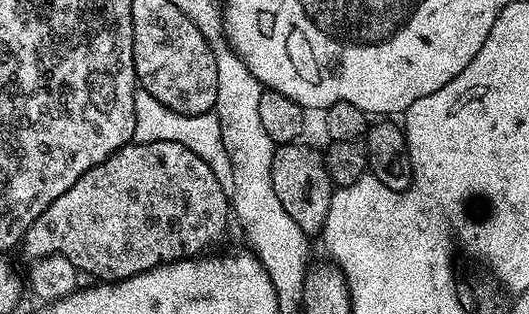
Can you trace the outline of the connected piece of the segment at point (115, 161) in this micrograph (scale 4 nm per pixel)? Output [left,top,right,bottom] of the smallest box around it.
[20,141,232,282]

